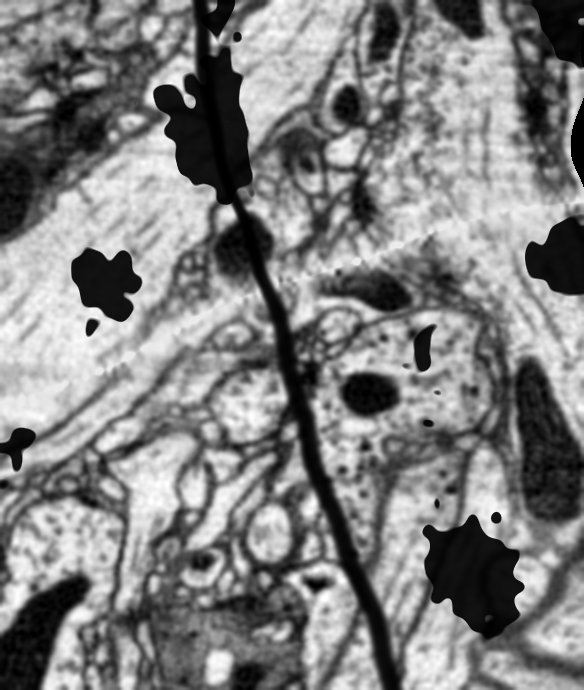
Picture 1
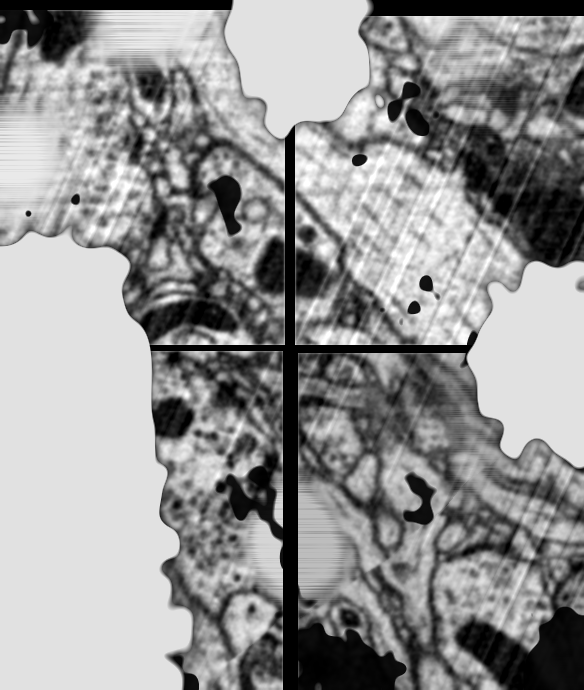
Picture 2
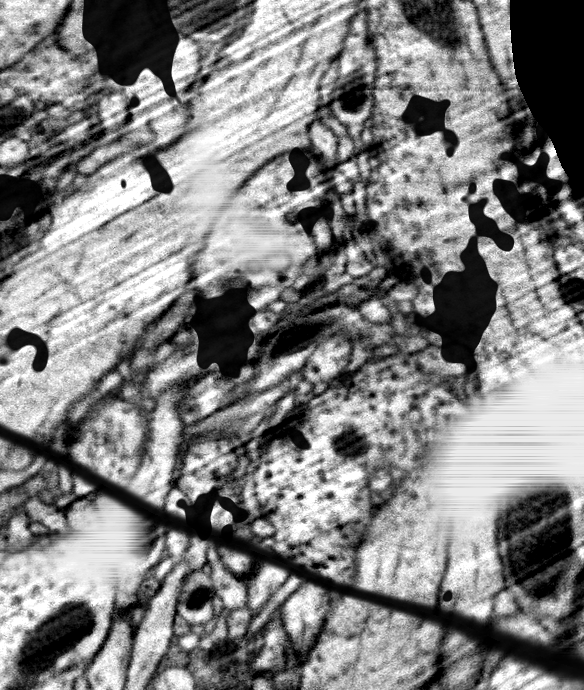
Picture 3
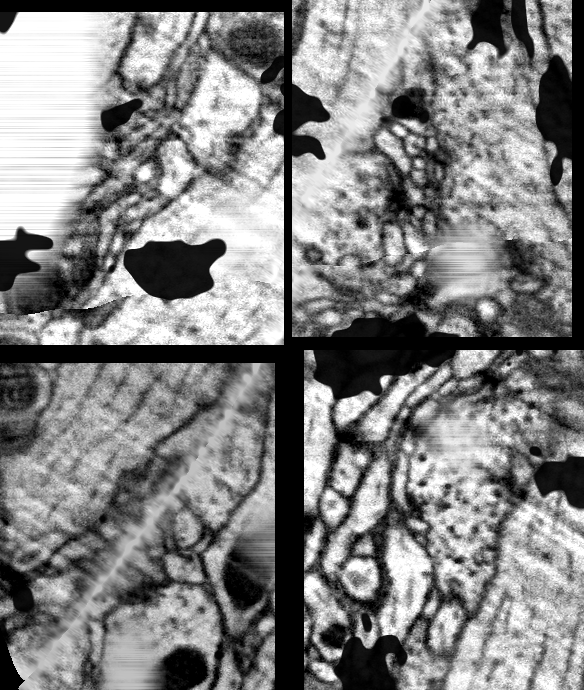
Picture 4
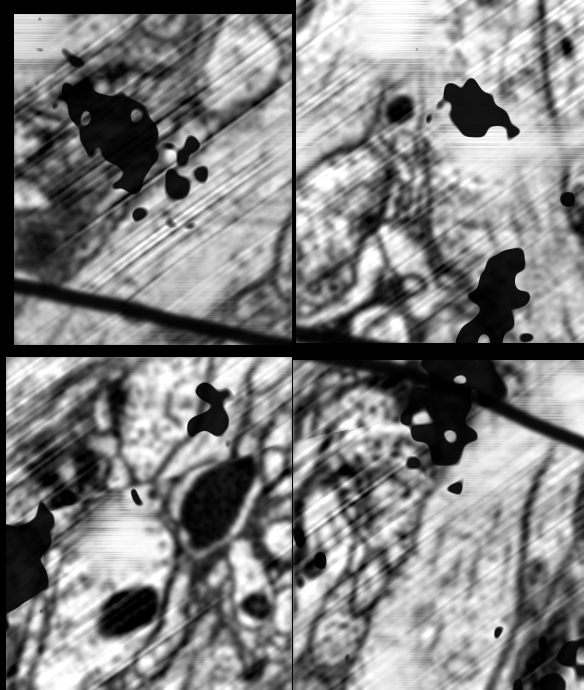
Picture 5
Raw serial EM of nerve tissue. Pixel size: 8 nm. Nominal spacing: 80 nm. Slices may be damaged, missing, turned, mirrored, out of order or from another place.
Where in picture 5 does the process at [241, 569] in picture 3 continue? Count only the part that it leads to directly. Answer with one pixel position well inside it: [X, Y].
[285, 540]

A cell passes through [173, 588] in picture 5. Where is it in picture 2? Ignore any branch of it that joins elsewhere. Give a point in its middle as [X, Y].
[435, 687]

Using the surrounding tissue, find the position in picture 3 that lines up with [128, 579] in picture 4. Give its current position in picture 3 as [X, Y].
[24, 529]

